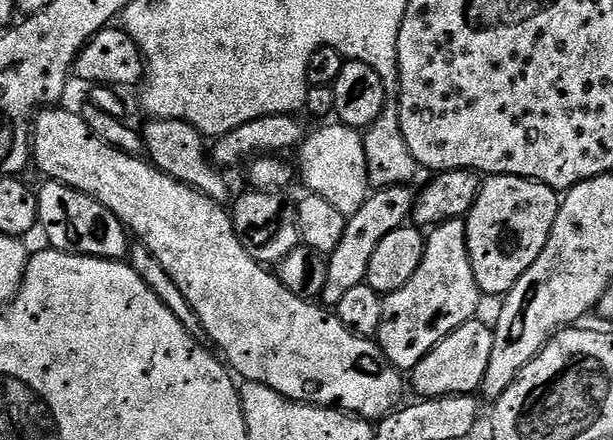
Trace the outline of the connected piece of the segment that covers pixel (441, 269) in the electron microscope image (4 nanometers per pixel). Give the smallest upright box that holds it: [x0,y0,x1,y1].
[379,218,481,372]

